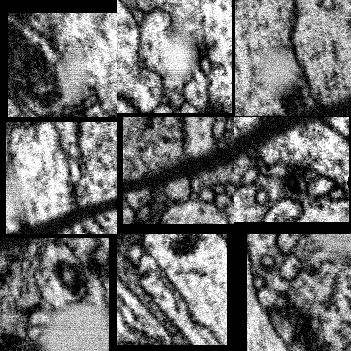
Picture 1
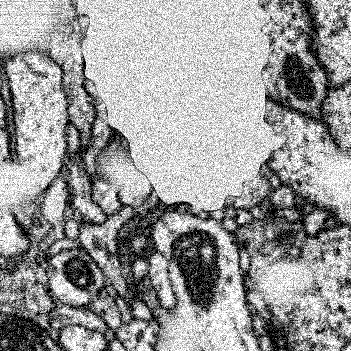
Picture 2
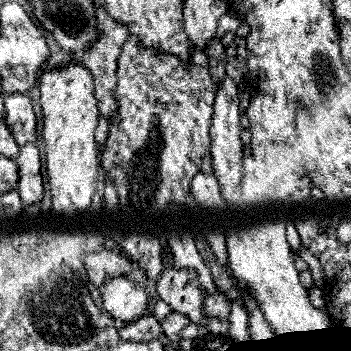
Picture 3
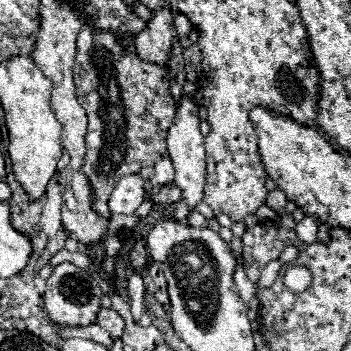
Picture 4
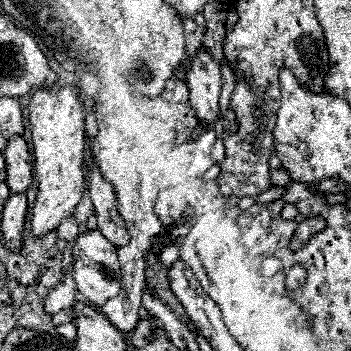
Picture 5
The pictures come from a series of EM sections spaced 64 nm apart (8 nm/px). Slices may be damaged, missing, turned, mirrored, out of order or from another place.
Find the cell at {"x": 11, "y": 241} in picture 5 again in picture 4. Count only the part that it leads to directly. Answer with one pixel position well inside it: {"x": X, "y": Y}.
{"x": 6, "y": 252}

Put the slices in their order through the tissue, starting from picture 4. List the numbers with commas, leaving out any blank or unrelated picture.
4, 2, 3, 1, 5

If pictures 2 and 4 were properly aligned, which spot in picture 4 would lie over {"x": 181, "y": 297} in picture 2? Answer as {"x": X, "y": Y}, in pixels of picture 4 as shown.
{"x": 178, "y": 304}

